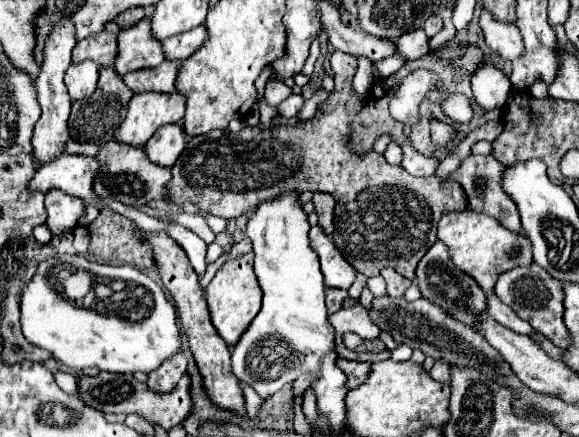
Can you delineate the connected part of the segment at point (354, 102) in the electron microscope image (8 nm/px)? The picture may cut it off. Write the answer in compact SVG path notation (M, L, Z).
M334 52L330 62L336 90L326 102L318 106L314 118L300 122L298 126L280 126L270 132L258 128L244 128L238 134L232 134L228 130L212 130L204 136L190 138L170 170L172 180L166 186L170 198L166 202L190 202L200 212L210 216L242 216L246 212L252 212L258 204L278 198L280 194L302 194L306 190L328 192L336 200L334 244L342 252L342 256L352 264L354 270L364 272L366 276L376 276L384 266L392 266L398 272L416 272L418 262L436 242L436 224L440 216L444 212L466 208L464 190L452 178L414 178L408 172L404 172L404 168L390 166L386 158L376 152L370 152L364 158L350 154L350 150L346 148L350 122L362 110L364 104L360 98L352 94L352 78L356 74L358 64L354 56L348 56L344 52Z

